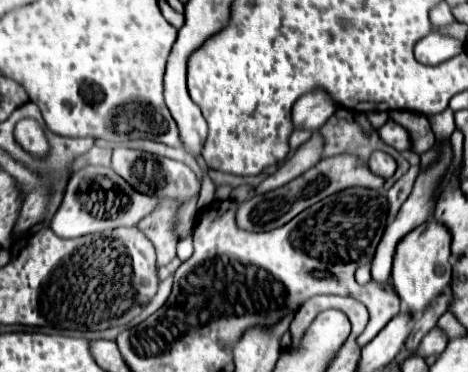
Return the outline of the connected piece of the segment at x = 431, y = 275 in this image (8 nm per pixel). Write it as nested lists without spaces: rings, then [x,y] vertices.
[[[430,217],[398,241],[392,265],[392,283],[398,297],[402,299],[402,307],[416,315],[418,311],[424,311],[424,307],[428,307],[428,303],[432,303],[432,299],[436,299],[436,295],[440,295],[450,285],[450,279],[450,233],[440,221]]]

